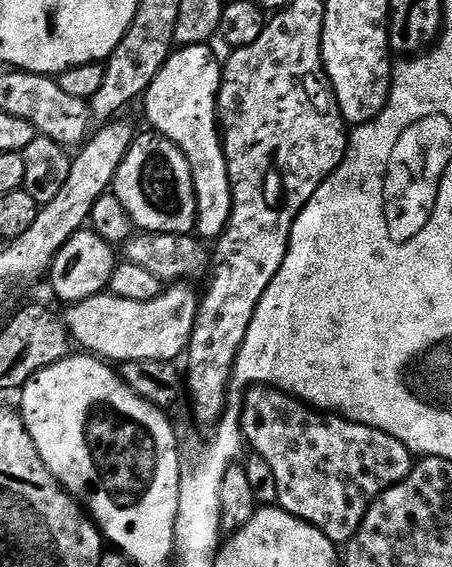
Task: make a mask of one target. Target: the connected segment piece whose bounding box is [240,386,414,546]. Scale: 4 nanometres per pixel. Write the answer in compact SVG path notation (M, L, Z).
M252 386L243 393L240 431L247 447L266 458L274 470L275 503L291 516L313 524L337 546L347 545L381 492L412 473L413 453L398 438L325 414L271 386Z

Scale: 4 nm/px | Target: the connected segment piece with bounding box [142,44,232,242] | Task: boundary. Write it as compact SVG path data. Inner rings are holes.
M187 44L175 49L168 60L163 64L162 70L155 76L154 82L150 84L142 97L144 114L157 135L162 135L174 142L190 166L191 180L194 184L196 195L196 226L195 235L201 241L219 241L220 236L228 226L229 214L232 212L232 183L228 178L228 167L224 157L224 146L222 143L222 132L218 127L218 109L216 98L220 95L220 77L222 75L222 64L211 52L208 44Z

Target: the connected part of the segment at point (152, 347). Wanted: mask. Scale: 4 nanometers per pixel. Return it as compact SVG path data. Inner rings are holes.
M176 282L169 290L146 302L130 302L111 294L91 296L77 304L67 305L62 321L77 345L85 353L105 362L126 360L167 360L176 362L185 355L194 330L198 292L187 283Z

